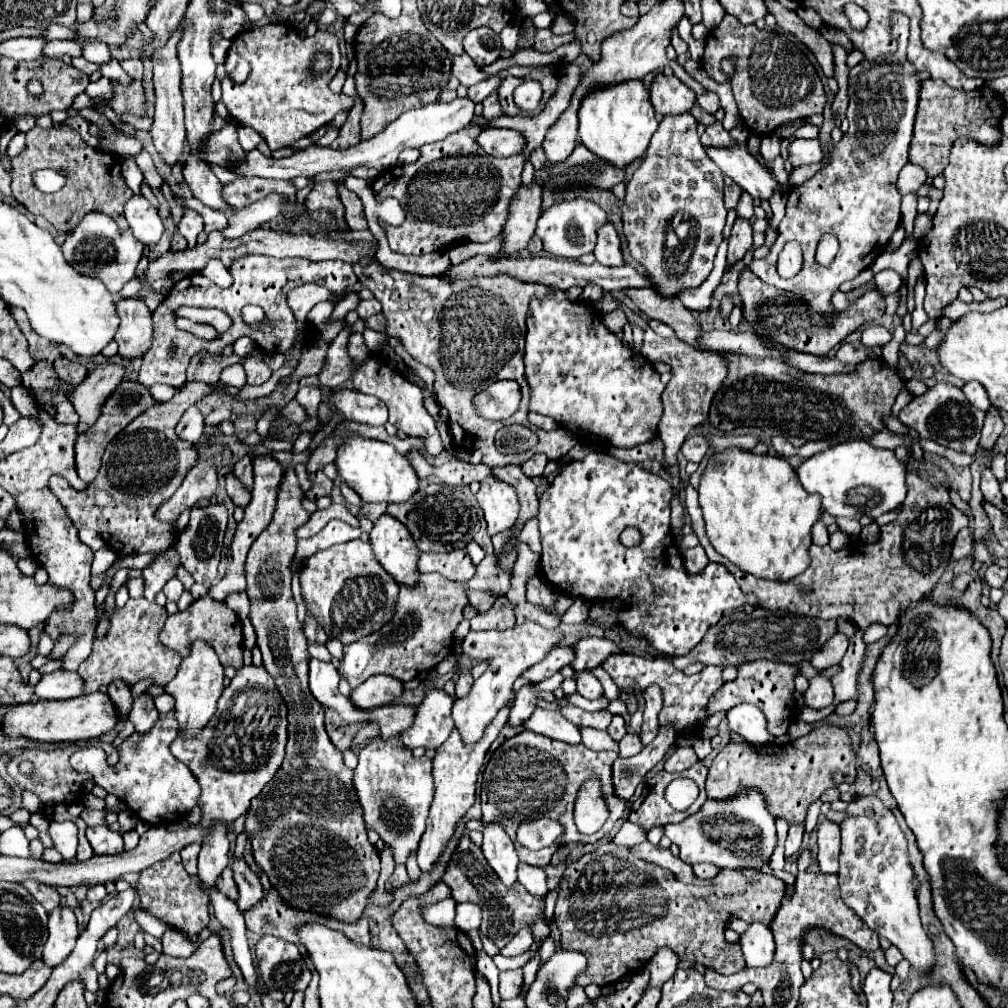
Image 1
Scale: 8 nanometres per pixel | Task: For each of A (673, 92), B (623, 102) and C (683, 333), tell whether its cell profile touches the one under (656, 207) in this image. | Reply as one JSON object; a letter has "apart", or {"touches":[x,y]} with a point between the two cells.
{"A":{"touches":[676,113]},"B":{"touches":[650,140]},"C":{"touches":[663,295]}}

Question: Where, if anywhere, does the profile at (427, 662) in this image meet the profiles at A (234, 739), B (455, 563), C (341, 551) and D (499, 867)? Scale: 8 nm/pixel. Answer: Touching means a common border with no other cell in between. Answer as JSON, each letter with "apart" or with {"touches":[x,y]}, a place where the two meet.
{"A":"apart","B":{"touches":[443,576]},"C":{"touches":[384,625]},"D":"apart"}

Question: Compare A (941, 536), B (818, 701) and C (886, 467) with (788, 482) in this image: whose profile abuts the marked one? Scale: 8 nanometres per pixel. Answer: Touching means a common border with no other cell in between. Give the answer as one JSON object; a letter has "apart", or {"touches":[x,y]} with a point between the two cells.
{"A":{"touches":[738,565]},"B":"apart","C":{"touches":[809,491]}}

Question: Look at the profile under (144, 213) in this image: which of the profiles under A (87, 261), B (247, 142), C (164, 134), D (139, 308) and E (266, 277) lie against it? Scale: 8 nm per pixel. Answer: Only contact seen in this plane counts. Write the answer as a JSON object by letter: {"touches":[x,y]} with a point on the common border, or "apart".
{"A":{"touches":[136,238]},"B":"apart","C":"apart","D":"apart","E":"apart"}

